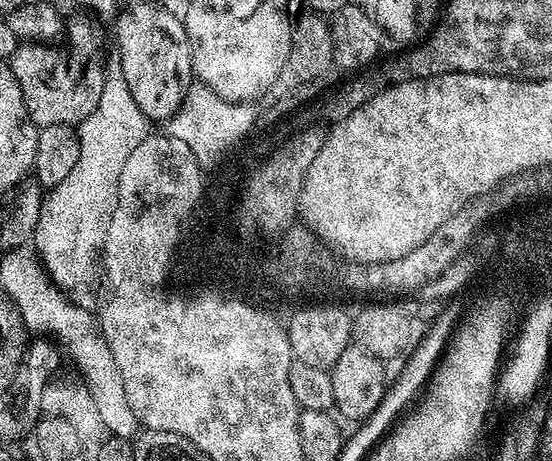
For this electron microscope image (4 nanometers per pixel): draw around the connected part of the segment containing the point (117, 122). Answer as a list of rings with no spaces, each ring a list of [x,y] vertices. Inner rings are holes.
[[[118,57],[106,59],[103,67],[103,83],[101,84],[101,100],[97,100],[97,108],[86,120],[80,122],[77,129],[81,140],[81,156],[77,156],[77,164],[65,180],[55,190],[46,195],[40,220],[35,229],[33,246],[42,263],[51,275],[51,281],[64,291],[76,306],[94,311],[95,285],[101,282],[101,255],[105,232],[109,228],[109,220],[113,216],[113,208],[117,204],[117,192],[121,180],[121,168],[125,168],[125,160],[141,144],[141,140],[149,137],[149,119],[137,108],[137,100],[133,100],[133,92],[129,92],[129,83],[125,80],[125,72],[121,72]]]

